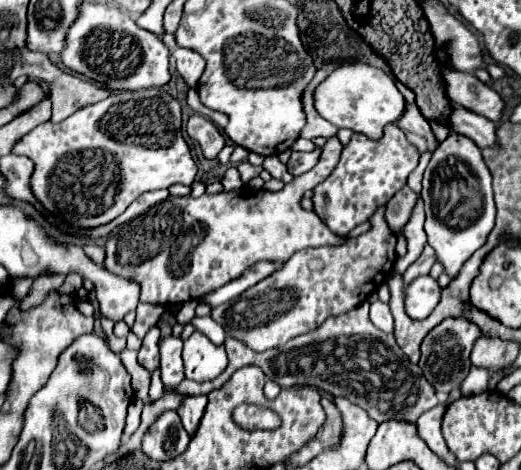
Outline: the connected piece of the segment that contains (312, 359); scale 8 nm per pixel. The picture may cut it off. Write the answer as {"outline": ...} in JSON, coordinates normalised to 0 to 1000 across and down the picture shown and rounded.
{"outline":[[[697,643],[689,647],[689,655],[678,655],[666,668],[624,681],[624,689],[612,694],[605,706],[570,715],[566,723],[555,723],[551,732],[520,740],[512,749],[482,749],[482,740],[474,740],[466,728],[436,715],[432,719],[432,745],[440,753],[436,787],[409,813],[393,817],[351,809],[336,826],[336,834],[351,843],[401,838],[405,830],[424,826],[451,787],[474,774],[489,774],[509,791],[516,809],[532,813],[539,826],[582,817],[605,821],[620,834],[631,834],[635,843],[662,843],[678,860],[704,872],[704,881],[727,902],[743,894],[774,894],[785,902],[800,902],[800,889],[812,877],[839,864],[835,826],[812,804],[804,779],[789,774],[789,766],[774,757],[774,745],[762,736],[758,715],[731,706],[727,698],[716,694],[704,668],[704,651],[708,647]]]}

